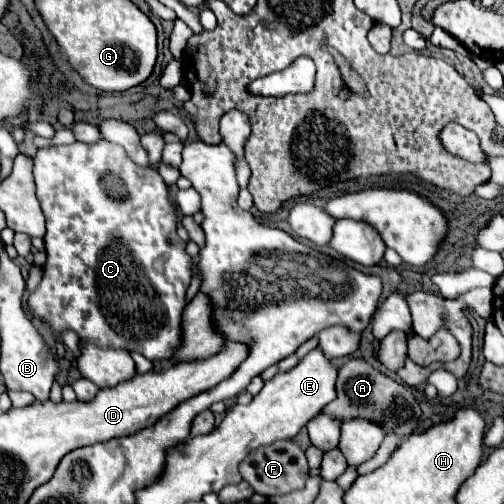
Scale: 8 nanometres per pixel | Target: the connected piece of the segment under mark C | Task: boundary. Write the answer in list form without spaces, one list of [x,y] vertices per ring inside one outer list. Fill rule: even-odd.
[[[100,140],[96,144],[74,142],[70,146],[50,146],[38,150],[34,158],[34,182],[36,182],[36,196],[40,200],[40,208],[46,218],[46,264],[42,266],[42,280],[34,292],[26,298],[26,308],[34,318],[40,318],[54,334],[62,334],[72,330],[78,334],[80,342],[90,342],[98,348],[120,348],[128,352],[140,352],[150,362],[166,362],[174,356],[174,352],[182,344],[182,310],[186,306],[186,290],[194,276],[194,260],[186,252],[186,242],[180,240],[176,234],[178,226],[178,212],[176,206],[168,198],[168,186],[160,178],[156,168],[142,168],[136,166],[124,152],[122,146],[112,144],[108,140]]]

